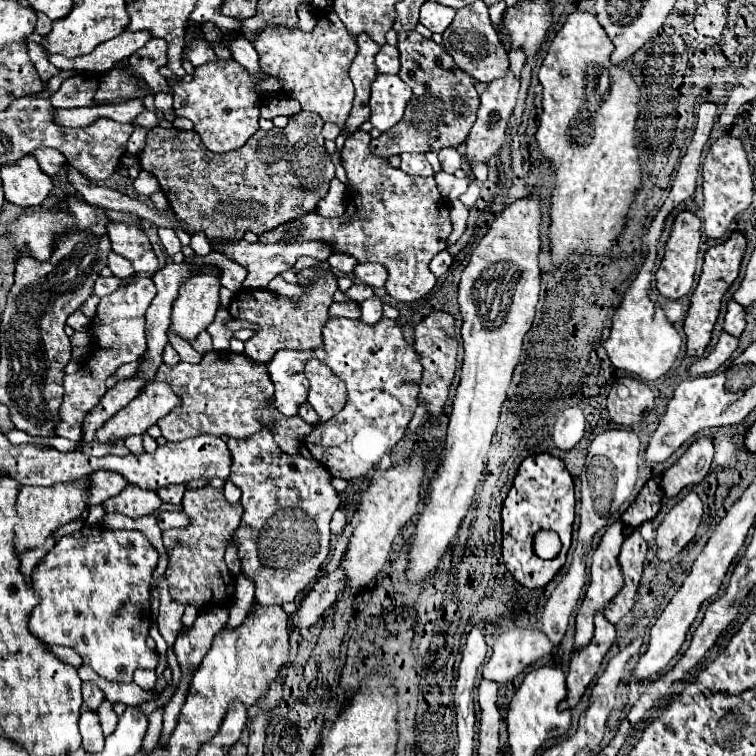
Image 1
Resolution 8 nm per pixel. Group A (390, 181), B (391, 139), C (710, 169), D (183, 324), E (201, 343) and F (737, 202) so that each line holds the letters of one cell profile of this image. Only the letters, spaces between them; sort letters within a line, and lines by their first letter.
A
B
C F
D
E

